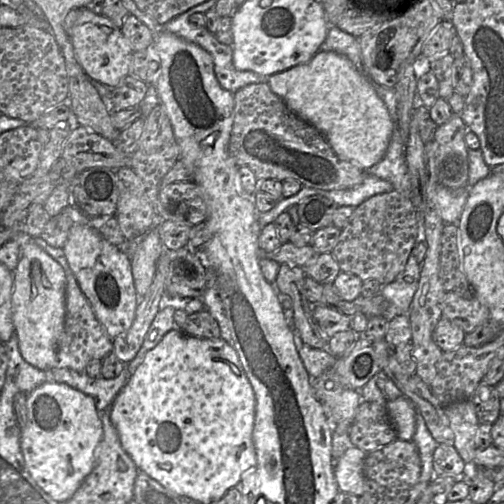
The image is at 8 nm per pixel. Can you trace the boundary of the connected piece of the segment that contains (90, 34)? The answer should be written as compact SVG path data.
M86 8L80 12L72 29L71 42L75 56L91 81L99 82L108 88L116 88L131 74L134 51L121 30L106 16L95 14Z

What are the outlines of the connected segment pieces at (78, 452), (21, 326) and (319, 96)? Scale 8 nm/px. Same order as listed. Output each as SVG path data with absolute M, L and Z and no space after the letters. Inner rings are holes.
M46 381L27 400L27 423L22 429L21 450L33 480L53 500L65 502L72 498L94 468L94 453L102 438L102 421L95 400L65 383Z
M28 242L14 271L12 319L15 333L19 338L22 357L29 364L43 371L54 369L57 365L57 348L64 329L66 315L66 286L67 280L63 267L43 248L33 242Z
M319 50L309 62L271 75L268 84L290 111L324 135L339 158L367 171L384 157L394 123L372 82L345 56Z

